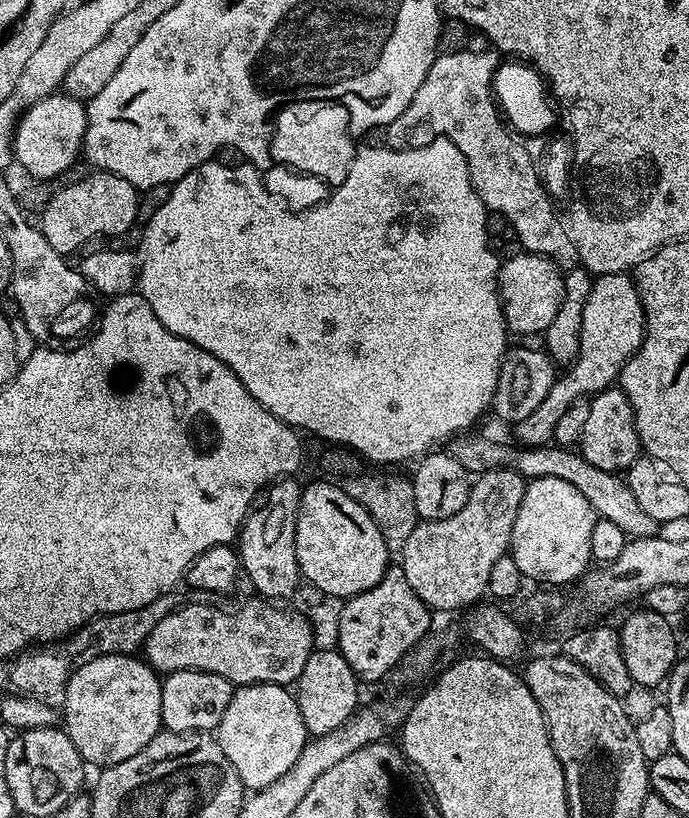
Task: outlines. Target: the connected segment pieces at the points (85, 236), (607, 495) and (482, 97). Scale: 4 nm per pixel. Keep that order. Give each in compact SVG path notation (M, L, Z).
M99 170L84 176L65 188L60 188L48 200L44 213L40 216L40 233L61 254L76 252L87 240L95 236L120 236L132 228L136 215L140 212L141 193L126 178L118 178L109 172Z
M556 444L539 445L533 447L531 452L534 457L538 458L538 469L532 472L534 478L554 477L568 482L586 498L599 519L615 523L617 527L621 527L625 537L629 539L657 535L656 520L652 519L650 514L645 513L642 506L635 501L627 481L621 475L591 466L579 451L571 450L569 447L560 447Z
M487 51L437 55L410 106L387 125L387 147L410 150L437 138L454 142L466 158L478 198L482 198L489 213L497 212L508 219L520 239L519 247L552 260L561 270L575 268L580 264L580 255L557 210L552 209L554 200L544 188L541 173L529 164L533 153L519 144L498 111L493 76L502 56L499 51Z

